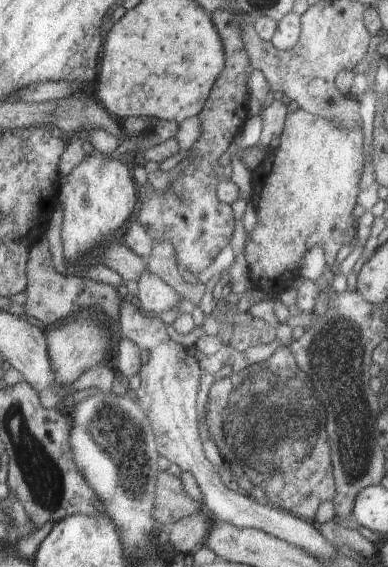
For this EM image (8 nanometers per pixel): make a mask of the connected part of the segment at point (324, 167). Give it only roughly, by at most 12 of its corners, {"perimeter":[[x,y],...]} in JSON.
{"perimeter":[[298,108],[252,172],[263,296],[358,243],[366,134]]}

